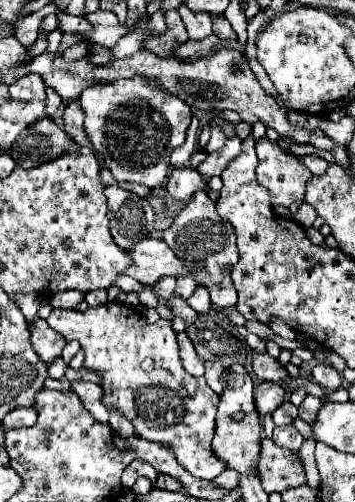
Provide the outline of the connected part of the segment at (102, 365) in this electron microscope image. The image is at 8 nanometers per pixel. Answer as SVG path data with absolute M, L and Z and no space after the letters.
M104 304L98 308L88 308L86 312L78 310L52 310L48 316L48 326L64 336L66 342L78 340L86 362L84 366L90 370L102 370L104 372L104 406L120 410L136 428L136 436L166 444L182 468L186 468L192 476L200 480L214 480L218 474L222 474L228 466L212 452L212 438L214 438L214 416L218 408L218 394L212 392L206 386L204 378L190 378L186 370L182 370L182 362L178 356L178 342L176 332L172 330L168 320L158 320L154 324L148 324L142 314L130 306L124 304Z

